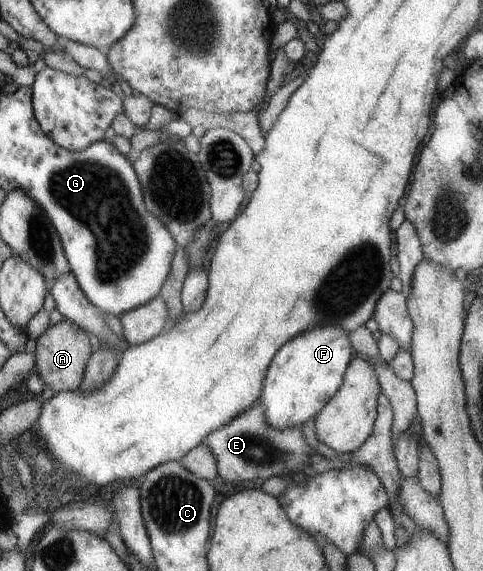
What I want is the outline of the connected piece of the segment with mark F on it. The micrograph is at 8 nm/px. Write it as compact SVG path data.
M321 326L293 337L277 351L271 367L266 371L260 399L264 407L266 425L278 430L301 426L315 417L337 393L344 382L344 373L353 357L353 346L341 326Z

